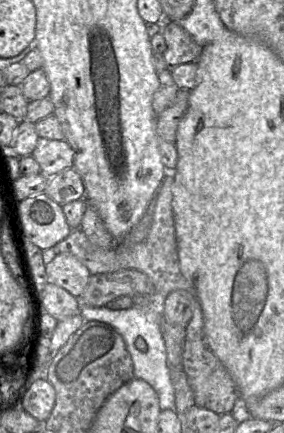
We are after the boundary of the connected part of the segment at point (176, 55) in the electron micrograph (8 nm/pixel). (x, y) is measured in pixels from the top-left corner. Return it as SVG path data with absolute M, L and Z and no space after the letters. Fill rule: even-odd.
M162 20L162 33L166 42L163 57L168 71L180 64L196 61L200 56L203 46L197 44L177 22Z

